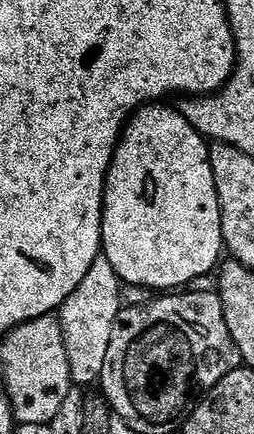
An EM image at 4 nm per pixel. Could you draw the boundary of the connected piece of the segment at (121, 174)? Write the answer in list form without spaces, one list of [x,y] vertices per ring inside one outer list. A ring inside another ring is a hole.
[[[156,101],[150,105],[144,105],[127,120],[127,126],[119,137],[119,143],[115,147],[115,155],[111,158],[111,168],[107,170],[107,181],[103,184],[103,246],[102,258],[113,265],[113,269],[119,274],[124,284],[132,283],[135,287],[152,287],[155,293],[167,293],[172,289],[183,289],[194,279],[207,275],[216,270],[220,262],[219,254],[224,254],[223,234],[221,233],[221,205],[217,201],[217,185],[213,181],[213,169],[211,168],[211,148],[208,140],[202,133],[193,129],[191,122],[184,117],[174,106],[163,107],[162,102]]]

